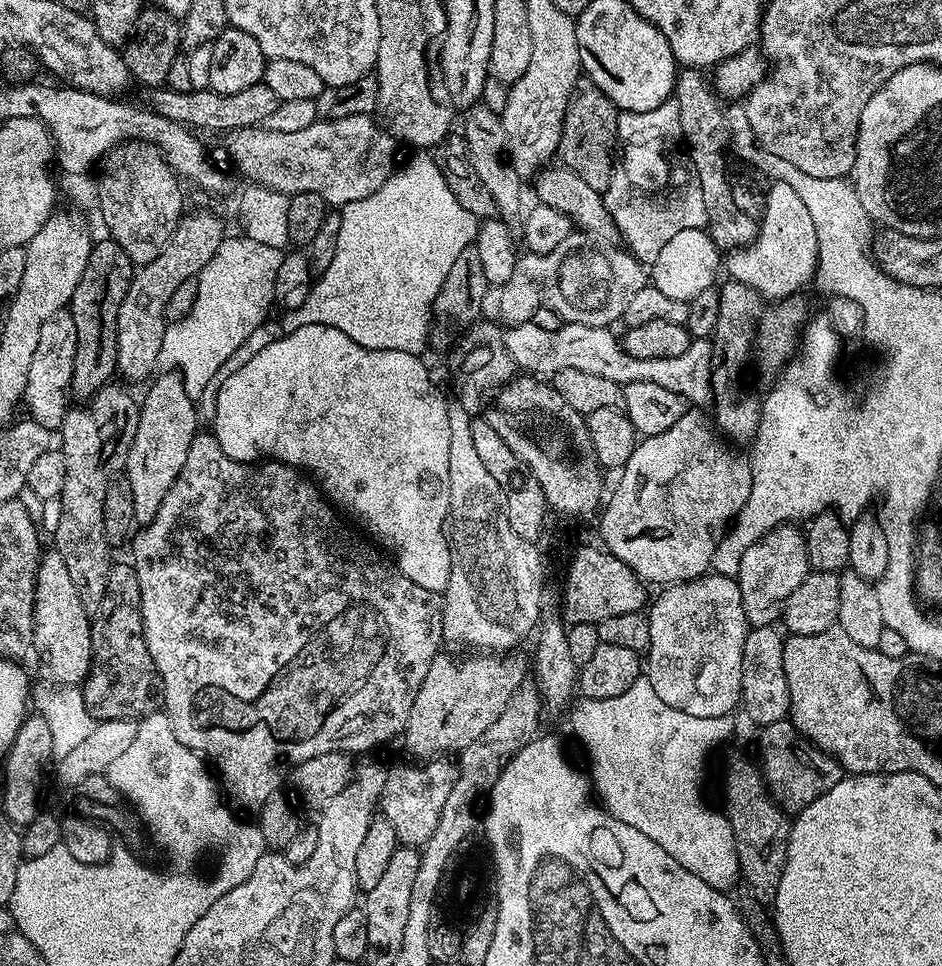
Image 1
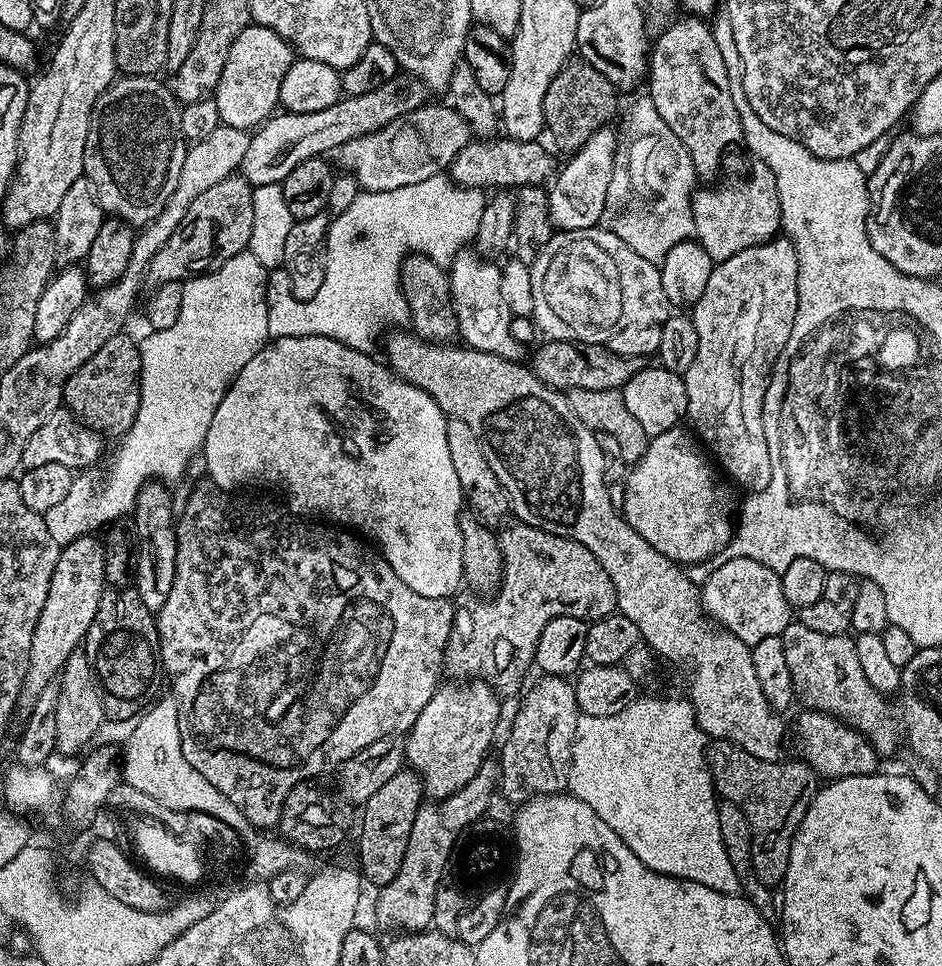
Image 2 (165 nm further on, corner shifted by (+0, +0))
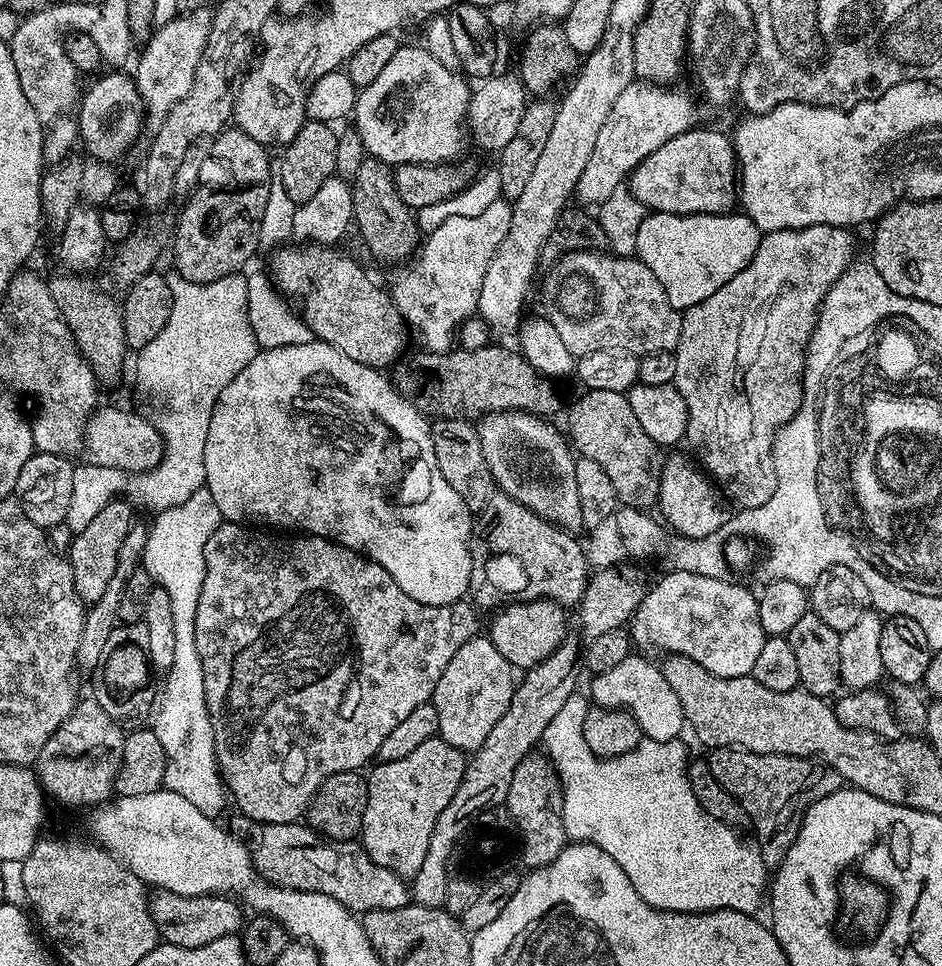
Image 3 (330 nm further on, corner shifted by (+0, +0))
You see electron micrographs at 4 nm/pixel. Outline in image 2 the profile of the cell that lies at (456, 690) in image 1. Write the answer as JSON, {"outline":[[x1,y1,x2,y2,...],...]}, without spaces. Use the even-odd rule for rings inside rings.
{"outline":[[521,522,513,523,501,527,498,532,500,553,504,556,504,573,499,587,491,598,472,598,476,600,455,605,456,617,452,620,450,638,444,651,444,667,447,675,452,675,449,677,479,678,500,694,514,691,523,682,528,667,533,667,538,638,542,630,546,630,546,622,563,616,591,622,617,611,614,584,590,550,570,538]]}

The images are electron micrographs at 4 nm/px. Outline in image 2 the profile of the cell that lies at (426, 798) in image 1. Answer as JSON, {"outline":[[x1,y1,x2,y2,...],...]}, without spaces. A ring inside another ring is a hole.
{"outline":[[479,678,471,682,448,683,452,684,445,683,437,687,430,702,422,706,422,714,418,714,414,726,406,733,404,740,404,758,407,767,419,776,424,784,425,797,432,802,450,798,450,794,462,790,462,786,466,786,466,782,470,782,470,778,478,774,482,762,489,759,491,752,488,751,492,748,492,739,495,738,496,727,500,724,501,697,496,689]]}

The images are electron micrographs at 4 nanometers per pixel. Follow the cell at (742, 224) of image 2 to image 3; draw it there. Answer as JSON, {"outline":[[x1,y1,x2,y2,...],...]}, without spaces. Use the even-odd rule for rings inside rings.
{"outline":[[693,126,690,131,678,134,678,138,670,138,670,142,658,146,658,150,654,150,654,154,650,154,634,169,630,177,630,191,634,198,638,198,638,202,644,204,645,209,651,210,652,212,673,212,676,216,693,216,698,212,702,214,728,214,737,207,738,165,736,163,736,149,732,147,731,139,727,135,723,136,722,133,715,132,712,128,700,127]]}

